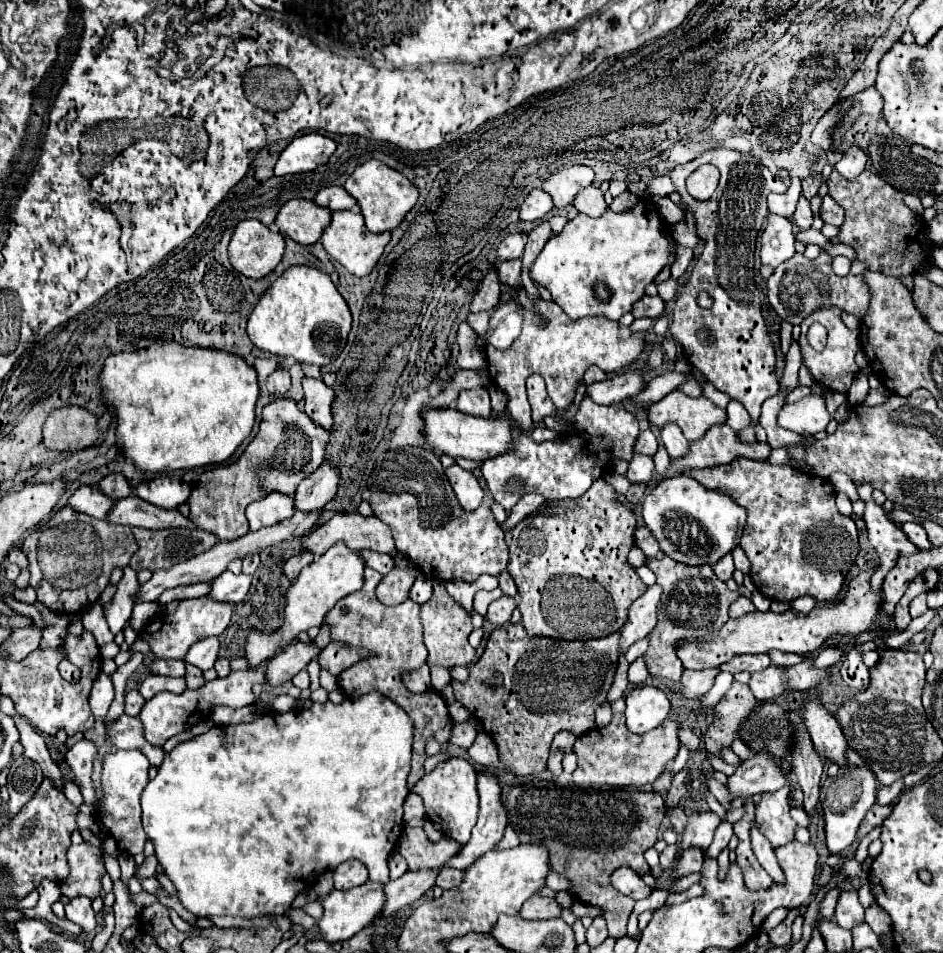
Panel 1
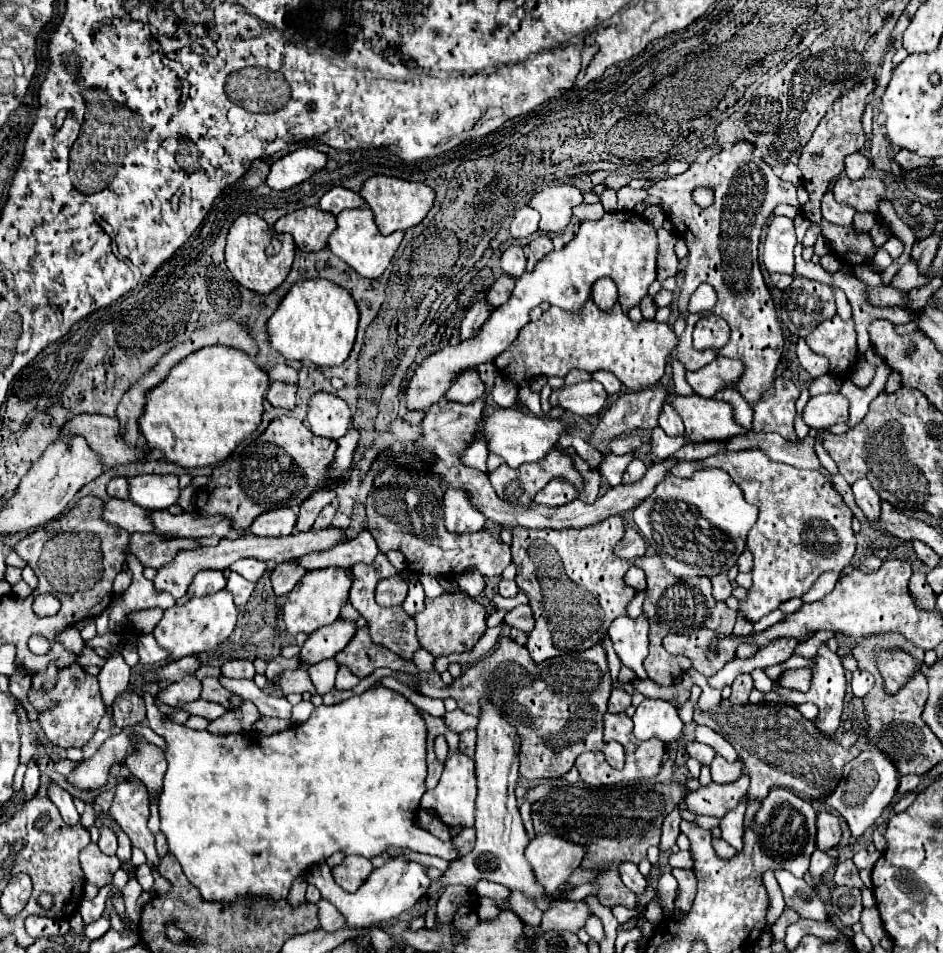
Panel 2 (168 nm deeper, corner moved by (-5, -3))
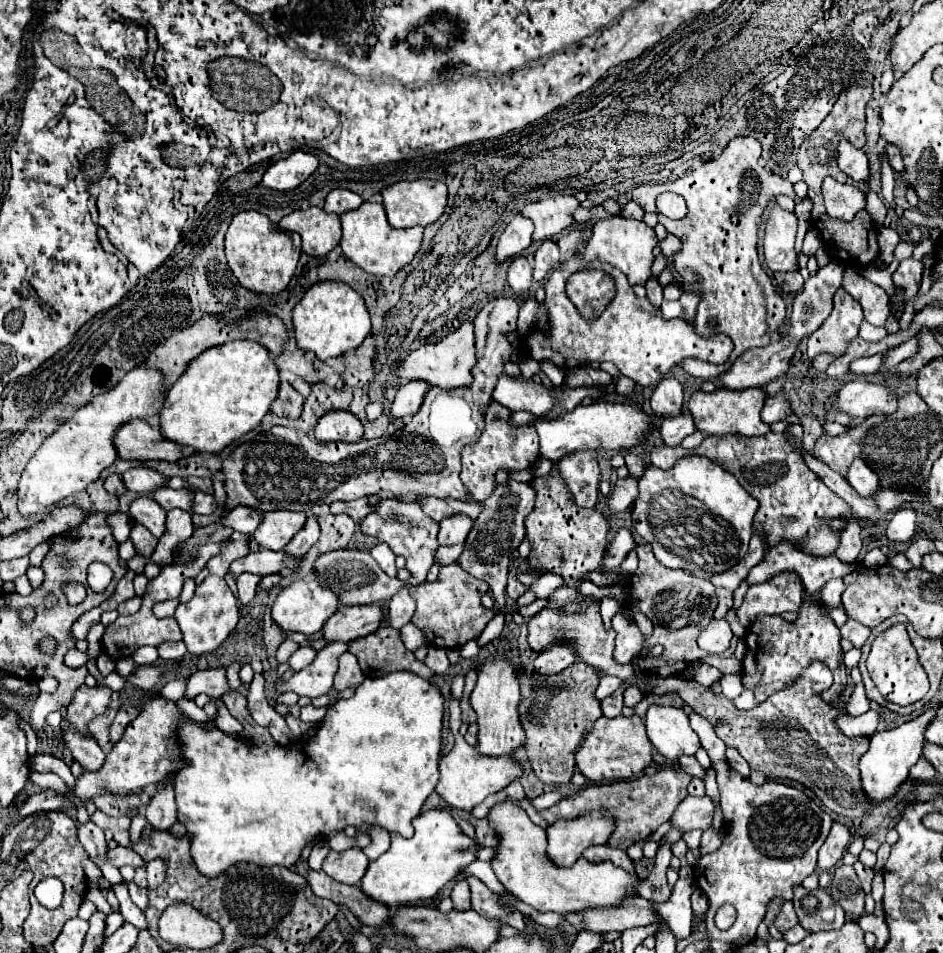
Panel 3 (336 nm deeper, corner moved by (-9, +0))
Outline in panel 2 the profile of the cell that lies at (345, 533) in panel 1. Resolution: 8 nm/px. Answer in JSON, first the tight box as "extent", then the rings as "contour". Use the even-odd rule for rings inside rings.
{"extent":[153,528,345,598],"contour":[[[325,528],[325,530],[317,530],[317,532],[309,530],[303,534],[293,530],[293,534],[289,534],[287,538],[259,538],[255,534],[241,534],[241,536],[223,538],[217,546],[199,546],[193,550],[181,550],[173,558],[173,562],[169,562],[161,570],[157,570],[153,584],[155,584],[157,592],[169,592],[173,598],[183,598],[187,594],[187,588],[189,588],[193,576],[201,570],[227,570],[233,562],[237,562],[241,558],[257,558],[257,560],[263,560],[263,562],[275,566],[281,562],[297,560],[297,558],[311,554],[311,552],[323,552],[331,546],[337,546],[339,542],[343,542],[343,536],[345,534],[341,530]]]}

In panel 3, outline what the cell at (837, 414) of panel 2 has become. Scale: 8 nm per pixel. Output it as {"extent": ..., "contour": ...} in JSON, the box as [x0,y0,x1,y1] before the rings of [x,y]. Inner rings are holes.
{"extent":[829,379,895,419],"contour":[[[855,379],[845,383],[829,403],[851,419],[865,419],[869,415],[887,415],[895,411],[895,393],[883,385]]]}

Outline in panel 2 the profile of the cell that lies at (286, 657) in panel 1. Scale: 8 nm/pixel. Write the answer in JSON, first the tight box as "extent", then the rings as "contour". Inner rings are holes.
{"extent":[299,618,357,664],"contour":[[[337,618],[333,624],[321,626],[319,630],[311,632],[307,642],[303,644],[299,652],[301,662],[313,664],[313,662],[321,662],[327,658],[335,658],[335,654],[341,652],[349,644],[355,632],[357,632],[355,622],[345,620],[345,618]]]}

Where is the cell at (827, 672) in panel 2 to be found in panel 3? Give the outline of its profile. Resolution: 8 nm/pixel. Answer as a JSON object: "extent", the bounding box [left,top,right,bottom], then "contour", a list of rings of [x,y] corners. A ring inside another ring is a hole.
{"extent":[743,595,847,703],"contour":[[[803,595],[799,619],[793,623],[787,623],[777,615],[759,615],[757,621],[751,623],[751,627],[747,627],[747,635],[745,635],[747,653],[743,659],[743,687],[751,689],[755,693],[757,703],[761,703],[775,691],[789,687],[799,677],[799,671],[803,671],[803,667],[821,661],[831,669],[835,677],[833,685],[823,691],[821,697],[827,703],[837,703],[847,683],[847,669],[843,665],[843,651],[839,639],[841,639],[839,627],[827,617],[827,613],[821,611],[815,597]]]}

